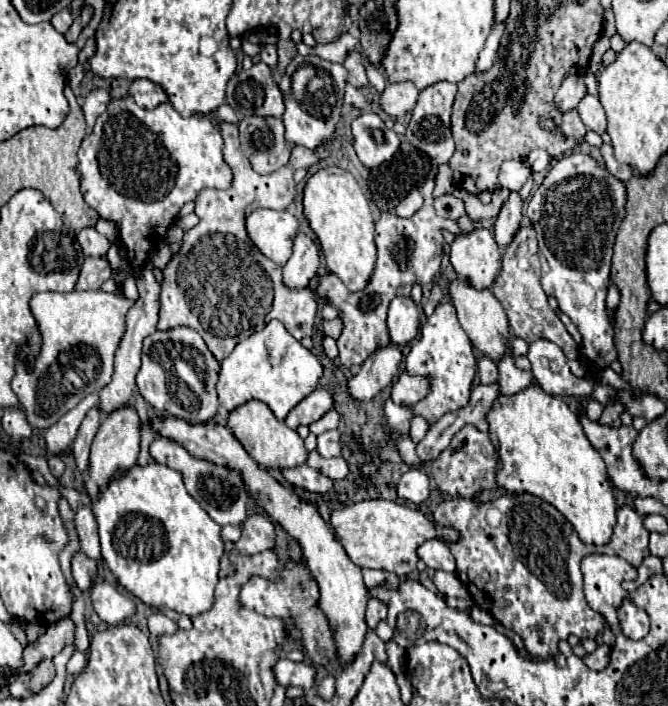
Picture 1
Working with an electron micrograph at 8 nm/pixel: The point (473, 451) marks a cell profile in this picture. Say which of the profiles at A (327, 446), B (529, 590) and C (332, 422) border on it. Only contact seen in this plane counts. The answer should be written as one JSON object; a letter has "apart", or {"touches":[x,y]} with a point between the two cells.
{"A":"apart","B":{"touches":[459,496]},"C":"apart"}

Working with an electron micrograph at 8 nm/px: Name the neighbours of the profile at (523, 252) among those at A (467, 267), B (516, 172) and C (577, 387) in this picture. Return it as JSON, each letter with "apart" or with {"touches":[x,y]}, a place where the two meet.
{"A":{"touches":[498,269]},"B":"apart","C":{"touches":[554,344]}}

